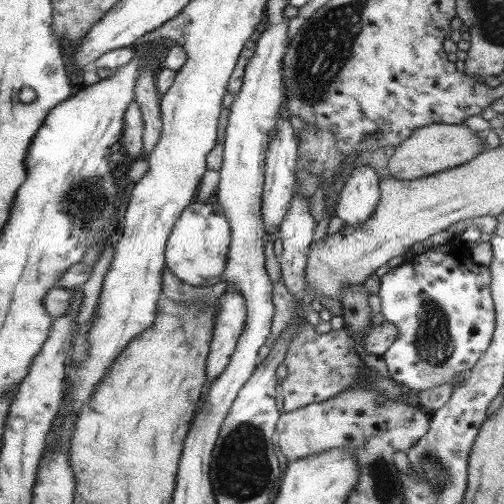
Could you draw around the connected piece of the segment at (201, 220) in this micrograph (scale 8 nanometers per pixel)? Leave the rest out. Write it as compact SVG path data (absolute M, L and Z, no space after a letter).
M213 199L205 204L195 202L182 211L168 246L165 248L166 266L180 281L190 286L208 286L222 281L228 263L232 230L221 207Z

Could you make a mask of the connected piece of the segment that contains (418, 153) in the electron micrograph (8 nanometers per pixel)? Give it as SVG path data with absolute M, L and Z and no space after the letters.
M429 124L414 130L410 137L396 147L388 158L387 169L395 179L416 180L460 166L480 155L486 148L488 146L481 132L463 124Z

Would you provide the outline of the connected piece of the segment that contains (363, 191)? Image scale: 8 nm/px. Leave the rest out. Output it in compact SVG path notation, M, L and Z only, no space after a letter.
M354 166L338 196L335 216L347 226L359 228L373 216L381 199L380 186L378 173L372 167Z

